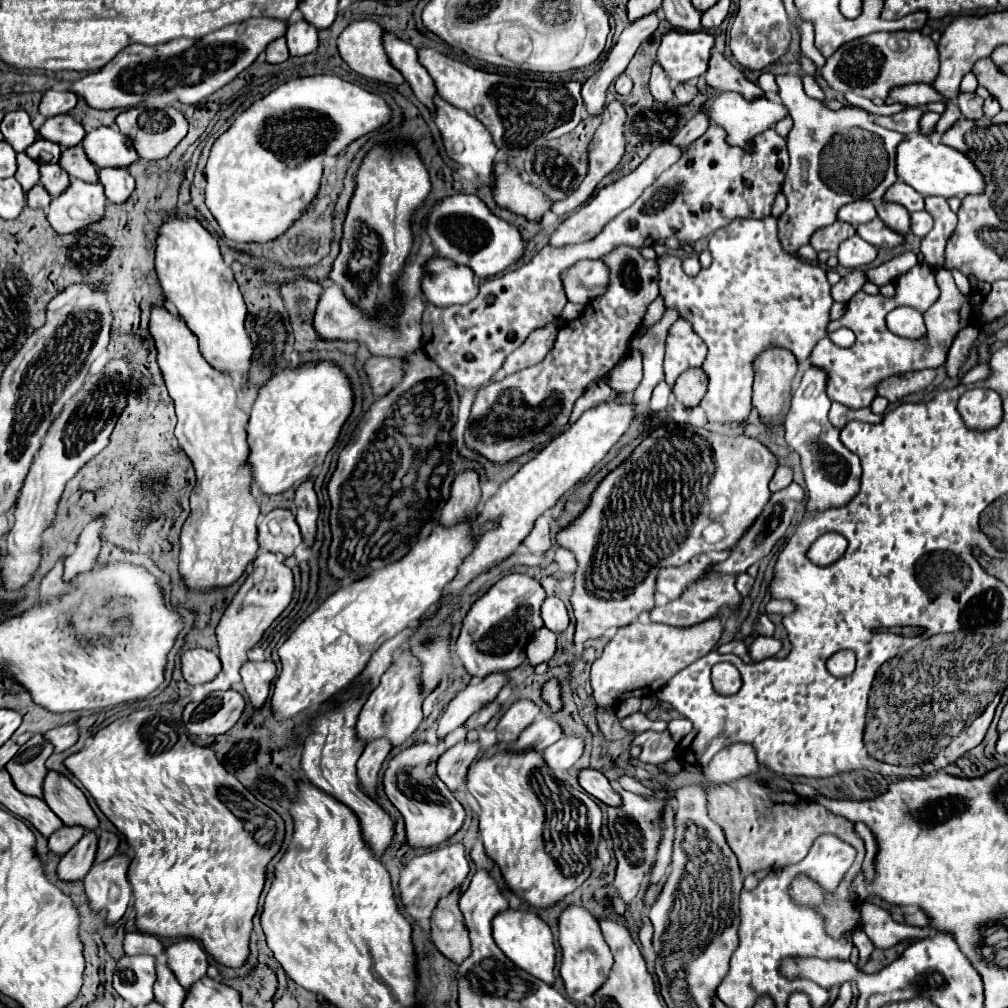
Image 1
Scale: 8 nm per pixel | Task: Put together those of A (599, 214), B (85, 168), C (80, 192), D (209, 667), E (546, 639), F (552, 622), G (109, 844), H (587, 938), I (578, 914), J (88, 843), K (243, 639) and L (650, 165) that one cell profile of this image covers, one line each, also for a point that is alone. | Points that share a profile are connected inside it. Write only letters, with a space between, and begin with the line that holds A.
A L
B
C
D
E
F
G
H I
J
K

